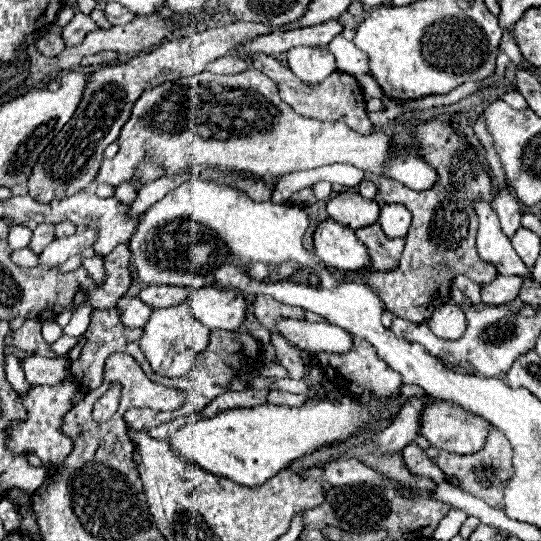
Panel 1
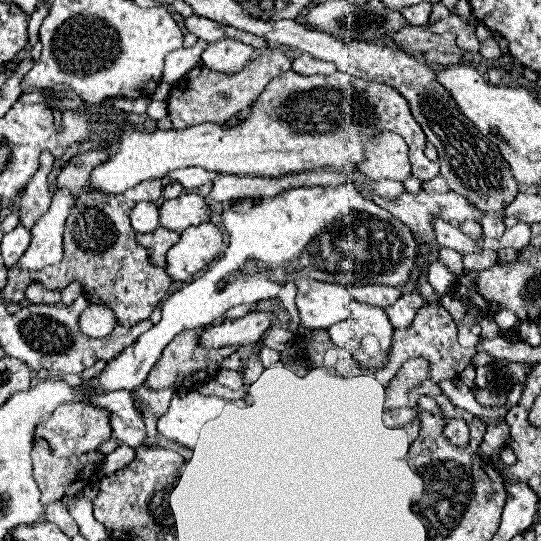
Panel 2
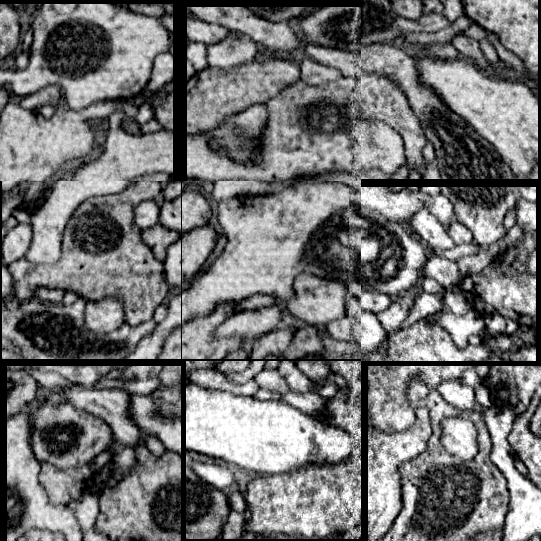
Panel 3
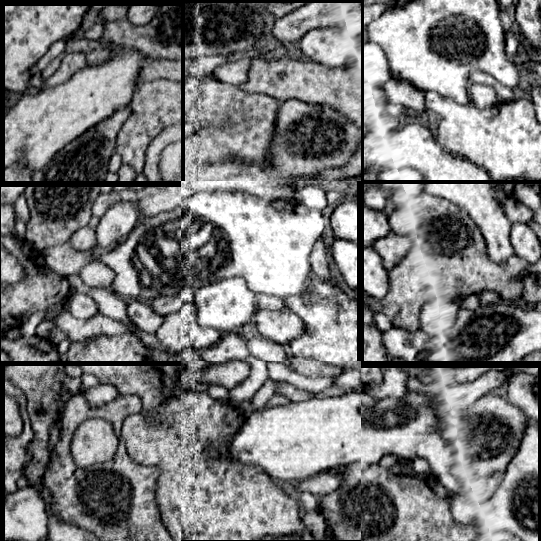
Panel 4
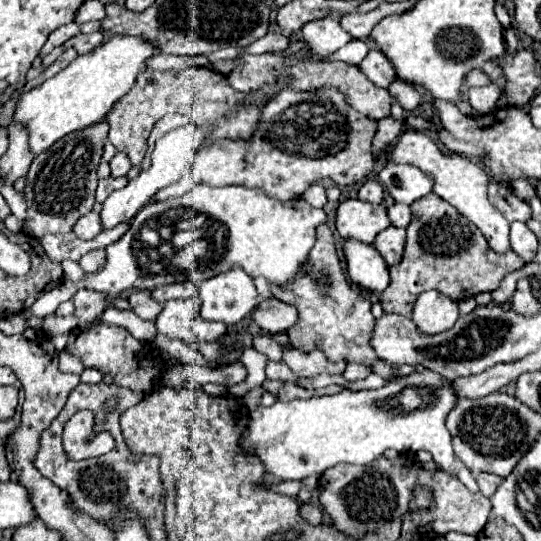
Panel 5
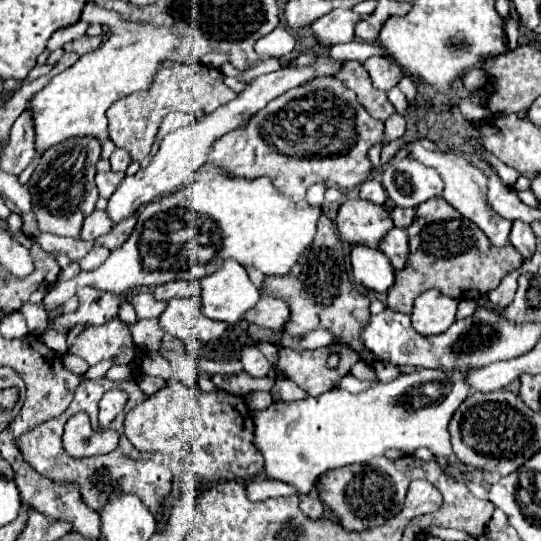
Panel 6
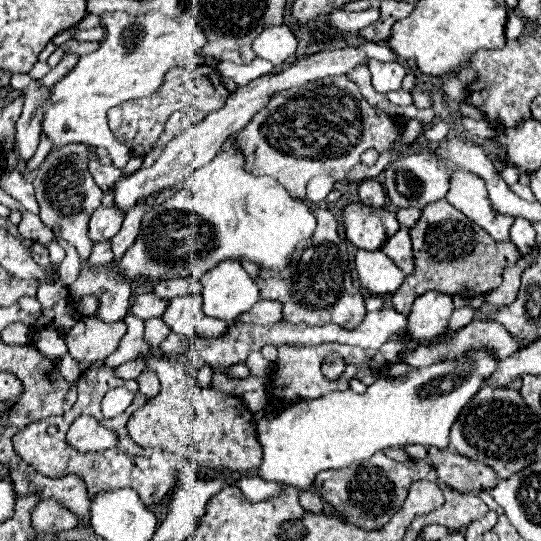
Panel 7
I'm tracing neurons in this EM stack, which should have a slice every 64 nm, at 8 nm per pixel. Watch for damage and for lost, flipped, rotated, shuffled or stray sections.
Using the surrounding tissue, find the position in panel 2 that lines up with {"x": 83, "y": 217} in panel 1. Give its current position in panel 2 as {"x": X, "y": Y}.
{"x": 457, "y": 217}

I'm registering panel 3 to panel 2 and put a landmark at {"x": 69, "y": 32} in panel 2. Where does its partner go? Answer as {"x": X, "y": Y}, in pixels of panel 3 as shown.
{"x": 61, "y": 36}

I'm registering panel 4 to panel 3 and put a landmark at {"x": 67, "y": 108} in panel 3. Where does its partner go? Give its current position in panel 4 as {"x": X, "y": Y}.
{"x": 467, "y": 99}

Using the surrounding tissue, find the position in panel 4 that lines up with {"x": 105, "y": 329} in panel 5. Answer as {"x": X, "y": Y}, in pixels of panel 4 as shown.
{"x": 107, "y": 339}

